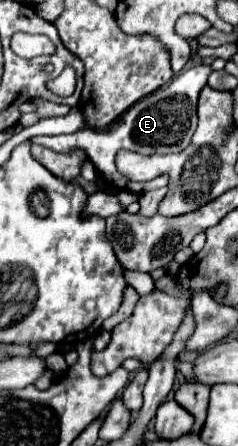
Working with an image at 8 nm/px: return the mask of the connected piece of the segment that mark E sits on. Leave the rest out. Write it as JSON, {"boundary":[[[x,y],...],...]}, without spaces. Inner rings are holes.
{"boundary":[[[192,66],[184,72],[180,72],[172,82],[164,84],[150,96],[142,98],[136,102],[128,112],[124,112],[120,118],[116,118],[110,126],[102,130],[80,130],[74,134],[62,134],[62,136],[34,136],[30,142],[46,146],[54,152],[72,152],[72,150],[84,150],[90,160],[94,162],[100,178],[118,188],[118,190],[128,190],[142,194],[146,190],[162,188],[168,184],[168,180],[152,180],[152,182],[124,182],[124,176],[116,170],[115,156],[120,148],[134,150],[140,154],[168,154],[168,152],[180,152],[190,144],[190,138],[196,130],[196,102],[198,94],[204,88],[208,76],[210,76],[210,66]]]}

